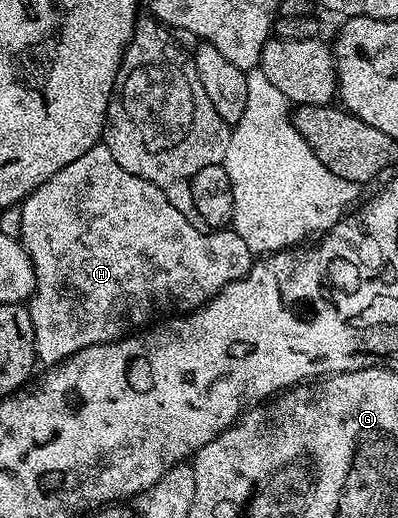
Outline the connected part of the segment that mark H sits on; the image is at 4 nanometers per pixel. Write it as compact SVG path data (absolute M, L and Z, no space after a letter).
M100 143L85 151L85 155L73 159L66 167L61 167L57 175L45 179L41 187L37 187L18 206L20 211L21 231L18 240L23 242L23 250L29 255L35 272L35 289L29 298L29 308L33 319L33 335L35 336L35 355L44 366L50 367L64 361L66 357L72 357L77 351L85 347L93 347L101 343L118 341L119 338L128 336L132 331L142 330L150 326L160 315L170 314L172 311L190 311L199 309L205 302L216 297L230 281L241 279L253 264L253 254L245 239L237 235L234 228L216 229L204 231L193 227L169 199L153 183L125 171L113 159L113 151L109 151L106 144Z

